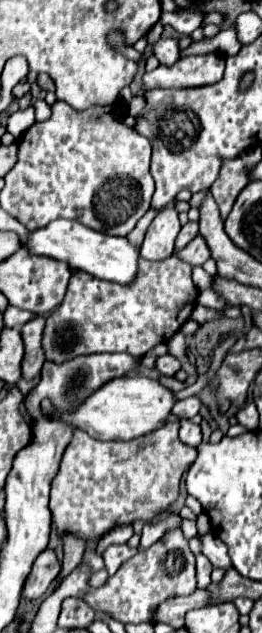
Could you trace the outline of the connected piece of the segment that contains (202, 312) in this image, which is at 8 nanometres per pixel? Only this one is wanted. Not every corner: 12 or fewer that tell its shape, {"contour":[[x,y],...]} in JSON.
{"contour":[[196,305],[192,319],[200,325],[218,319],[220,313]]}

